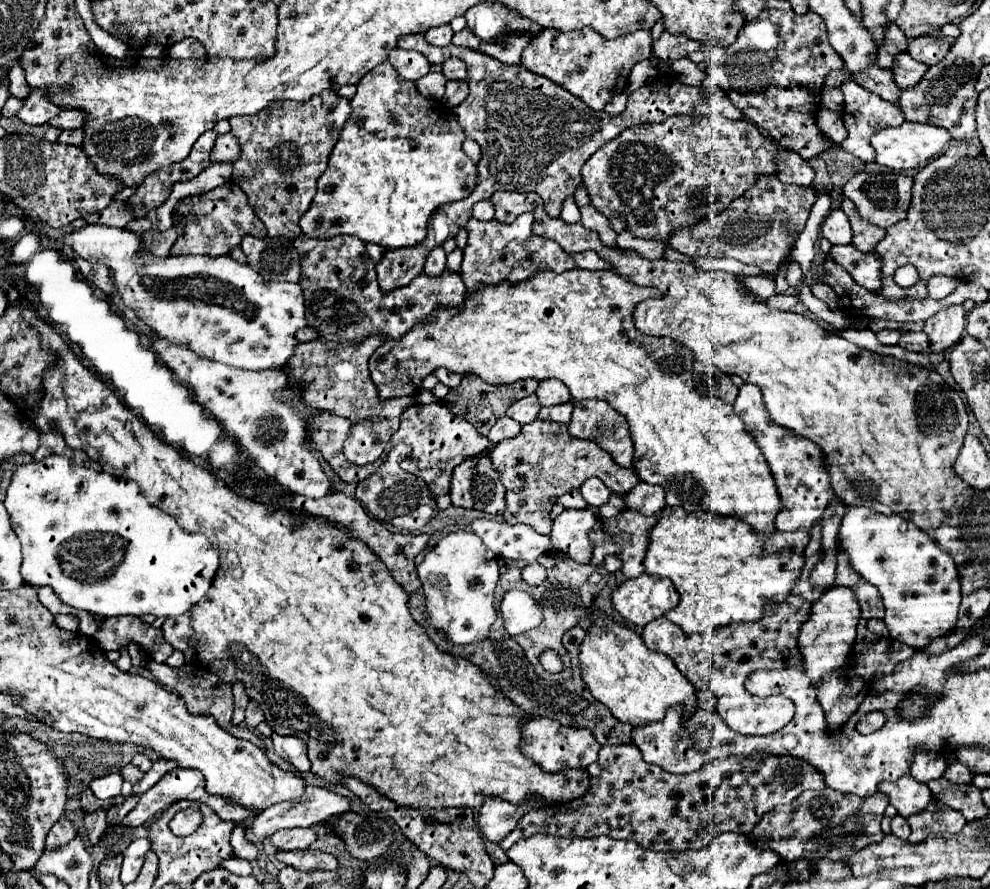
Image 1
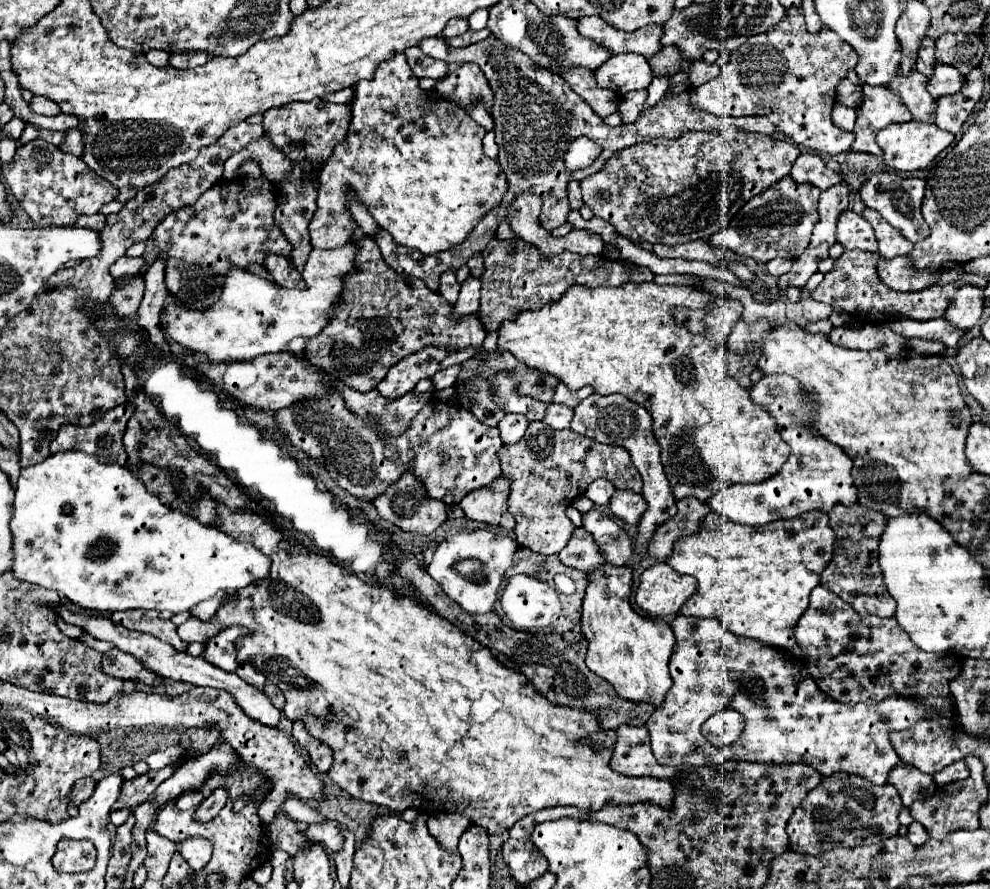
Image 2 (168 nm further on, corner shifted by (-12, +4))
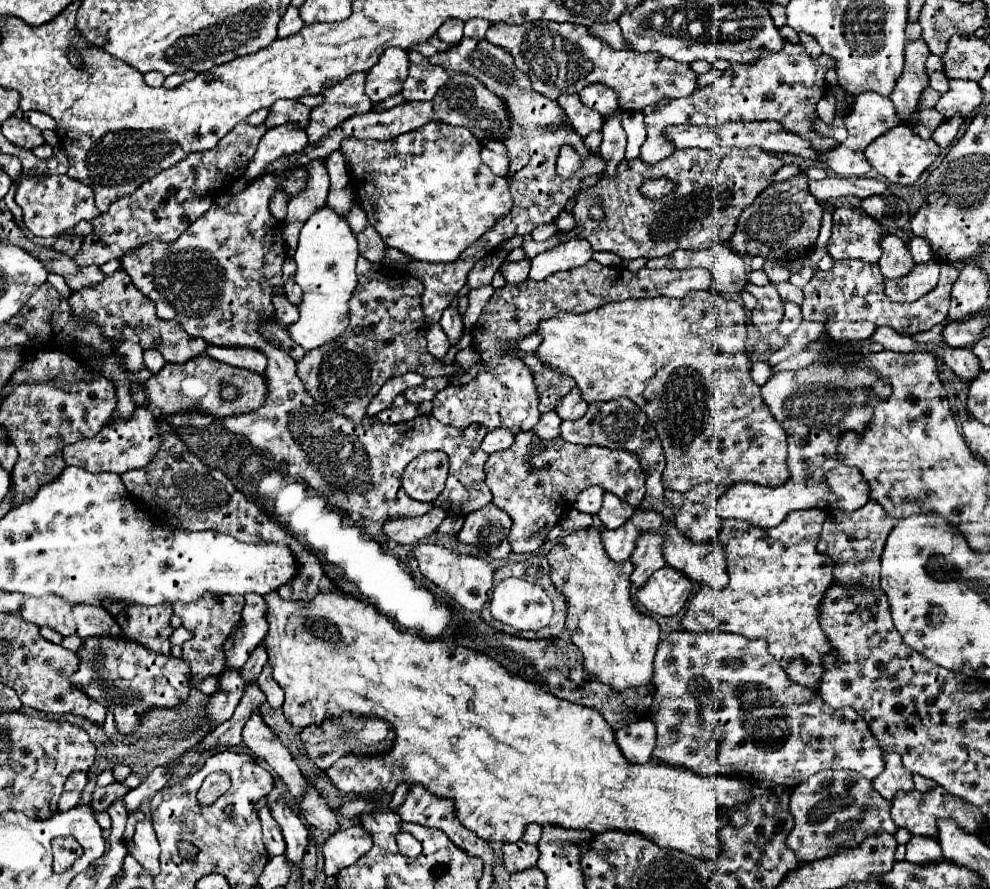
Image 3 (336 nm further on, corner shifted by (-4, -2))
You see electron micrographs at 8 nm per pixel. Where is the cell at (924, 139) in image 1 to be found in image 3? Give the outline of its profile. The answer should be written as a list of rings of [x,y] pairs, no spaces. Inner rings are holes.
[[[898,124],[896,128],[888,130],[880,138],[876,138],[868,148],[866,148],[866,160],[872,164],[872,168],[882,174],[888,182],[896,184],[914,184],[924,170],[934,164],[934,160],[940,154],[940,148],[934,140],[922,140],[910,126]]]

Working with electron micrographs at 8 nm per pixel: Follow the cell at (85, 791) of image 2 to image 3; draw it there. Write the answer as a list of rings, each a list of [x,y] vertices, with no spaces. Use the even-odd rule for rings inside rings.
[[[72,772],[72,776],[64,782],[64,790],[84,790],[84,786],[86,786],[84,772]]]

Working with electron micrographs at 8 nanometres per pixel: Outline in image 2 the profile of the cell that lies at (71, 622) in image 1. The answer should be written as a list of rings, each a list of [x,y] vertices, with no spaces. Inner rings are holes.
[[[58,618],[58,628],[62,630],[62,634],[66,634],[66,636],[70,636],[70,638],[80,638],[80,636],[84,634],[84,630],[82,630],[80,626],[68,624],[68,622],[64,622],[62,618]]]

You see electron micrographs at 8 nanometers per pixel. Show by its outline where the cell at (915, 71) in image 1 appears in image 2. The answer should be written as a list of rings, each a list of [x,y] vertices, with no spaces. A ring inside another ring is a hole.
[[[934,64],[934,74],[928,78],[926,90],[938,98],[946,94],[956,94],[964,86],[964,76],[954,68],[954,66],[944,66],[944,64]]]

